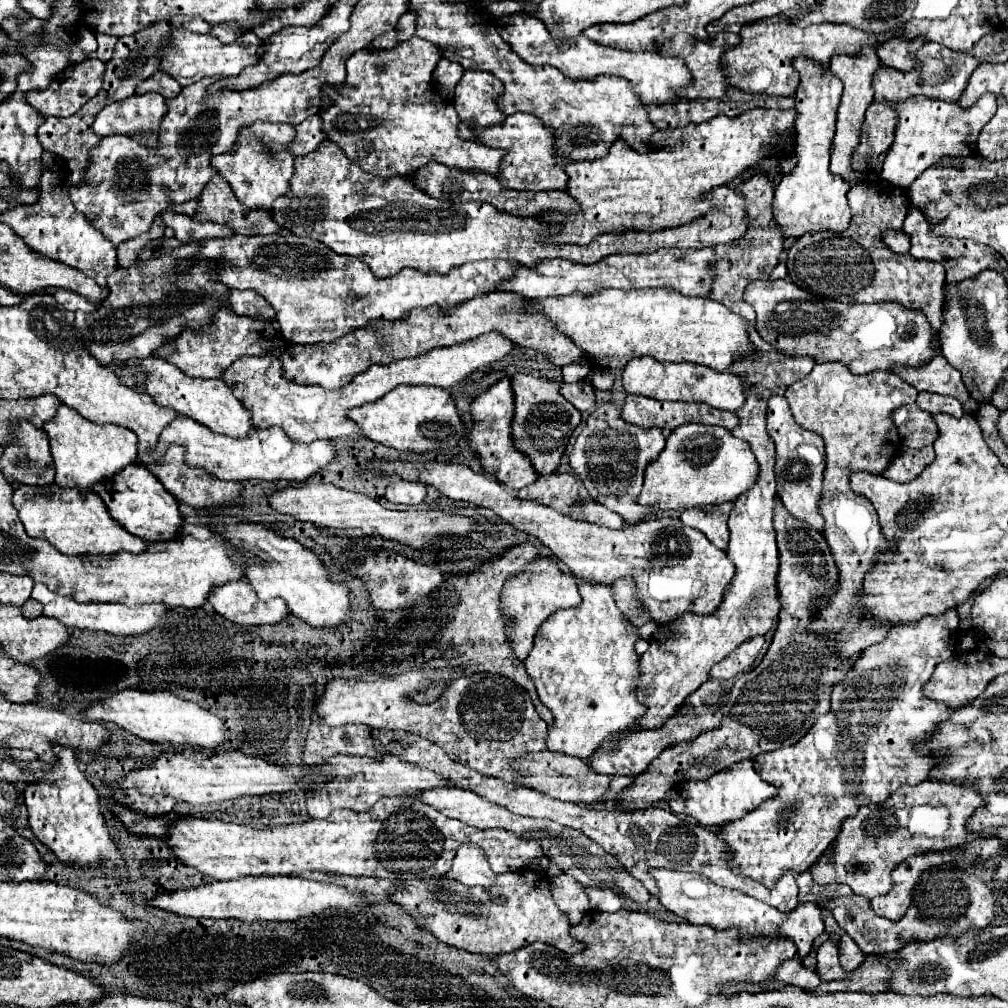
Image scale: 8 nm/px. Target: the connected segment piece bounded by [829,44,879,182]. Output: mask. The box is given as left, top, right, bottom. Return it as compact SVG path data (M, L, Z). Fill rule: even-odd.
M875 44L871 48L863 48L859 56L833 56L831 58L831 70L833 74L843 82L843 96L841 96L841 106L837 112L837 132L833 140L833 150L831 150L831 172L837 176L843 176L849 182L855 182L863 178L861 172L851 170L851 154L859 144L859 128L863 124L865 110L869 108L873 100L873 72L879 68L879 58L875 56Z

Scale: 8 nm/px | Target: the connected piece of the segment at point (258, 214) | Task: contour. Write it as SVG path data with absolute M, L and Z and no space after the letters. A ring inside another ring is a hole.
M215 176L207 188L203 188L195 220L213 220L219 224L227 224L237 234L255 236L255 234L277 234L279 226L271 218L271 214L263 208L247 208L239 204L231 186L223 176Z

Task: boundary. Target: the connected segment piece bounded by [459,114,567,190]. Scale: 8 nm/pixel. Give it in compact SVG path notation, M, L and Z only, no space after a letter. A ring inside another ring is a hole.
M511 114L503 120L503 124L495 124L495 128L487 128L483 136L471 136L471 128L467 124L459 124L459 138L481 142L491 148L505 150L505 158L501 164L501 170L497 174L497 180L511 190L563 190L567 186L567 174L563 170L563 164L567 156L561 156L555 152L555 138L551 132L547 132L543 124L539 124L539 118L531 114Z

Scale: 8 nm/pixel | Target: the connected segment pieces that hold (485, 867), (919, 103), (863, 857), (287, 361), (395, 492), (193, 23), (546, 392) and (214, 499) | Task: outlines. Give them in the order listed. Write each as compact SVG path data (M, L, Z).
M463 844L457 850L453 866L445 876L459 880L465 886L491 888L495 884L495 872L491 870L483 850L473 844Z
M985 94L971 108L961 108L955 102L927 100L923 96L909 98L897 106L899 126L895 132L895 142L885 156L881 178L889 184L909 188L913 180L929 166L937 164L943 156L971 156L975 154L975 144L981 128L995 116L997 102L993 94Z
M925 780L917 786L903 786L897 788L883 804L875 806L863 806L859 812L841 824L841 830L835 838L831 848L831 860L817 860L811 866L811 874L815 876L817 884L847 884L853 888L853 894L859 894L867 900L887 894L893 888L891 872L895 866L899 866L905 856L909 854L925 854L929 850L949 850L963 846L965 842L971 842L977 834L967 834L965 822L967 818L983 806L983 798L977 796L977 790L973 786L957 786L951 782L935 782Z
M487 292L487 296L473 296L471 300L467 300L467 304L459 304L459 308L453 308L453 312L439 312L439 308L417 308L415 312L407 314L407 320L373 320L371 324L327 344L319 342L307 346L291 346L291 352L287 352L287 356L279 356L279 360L283 362L283 376L287 376L287 380L295 384L317 384L327 390L335 390L347 386L371 364L391 364L391 360L415 358L419 354L427 354L431 348L461 344L491 330L503 332L503 336L507 336L517 346L545 354L555 366L573 362L595 366L591 356L581 352L569 338L559 336L559 332L555 332L553 324L549 324L545 316L529 314L523 306L525 298L517 294Z
M397 480L387 486L385 498L395 504L421 504L427 494L427 488L421 482Z
M185 18L179 26L185 26L187 30L195 30L195 32L203 32L203 34L209 34L211 32L211 24L207 24L205 20L199 20L199 18Z
M515 374L511 378L511 388L515 398L515 414L511 430L515 448L531 460L539 476L553 474L561 462L569 436L581 422L581 414L571 402L559 396L559 382L541 380L529 374Z
M169 446L167 454L165 454L165 462L161 464L147 464L147 470L159 478L159 482L165 486L167 492L171 492L177 500L197 508L197 510L211 510L213 506L219 506L221 502L225 504L235 504L237 498L241 496L241 484L237 482L225 482L219 480L207 472L203 472L203 468L191 468L185 464L183 460L185 448L183 446Z

